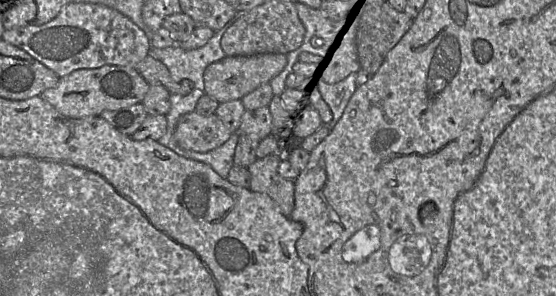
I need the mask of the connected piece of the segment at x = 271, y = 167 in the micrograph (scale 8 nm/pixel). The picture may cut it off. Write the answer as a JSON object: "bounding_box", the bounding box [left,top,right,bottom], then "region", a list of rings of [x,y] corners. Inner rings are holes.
{"bounding_box":[249,155,295,218],"region":[[[268,155],[256,159],[249,167],[251,175],[250,190],[269,196],[279,211],[290,218],[295,205],[294,181],[282,178],[278,167],[283,157]]]}

